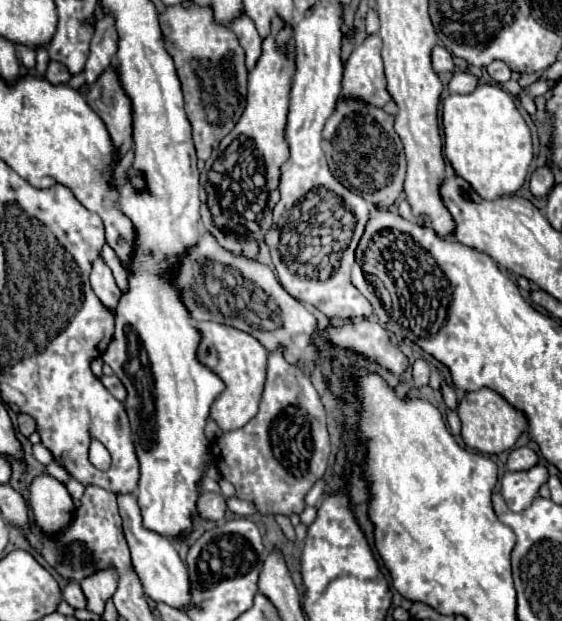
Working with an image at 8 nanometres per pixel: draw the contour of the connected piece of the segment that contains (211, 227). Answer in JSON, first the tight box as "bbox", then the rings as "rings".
{"bbox":[201,18,295,258],"rings":[[[279,18],[273,20],[273,34],[263,40],[263,54],[255,66],[255,70],[249,72],[249,84],[247,84],[247,106],[243,110],[241,120],[237,126],[227,134],[221,144],[213,150],[211,158],[205,162],[205,168],[201,172],[201,220],[207,232],[229,252],[237,256],[257,258],[259,256],[259,244],[265,242],[265,234],[273,224],[273,208],[279,202],[279,180],[281,180],[281,166],[289,158],[289,146],[285,140],[285,128],[287,128],[287,108],[289,108],[289,90],[291,90],[291,78],[295,74],[295,54],[293,46],[289,46],[289,54],[283,54],[275,44],[275,32],[283,26]]]}

